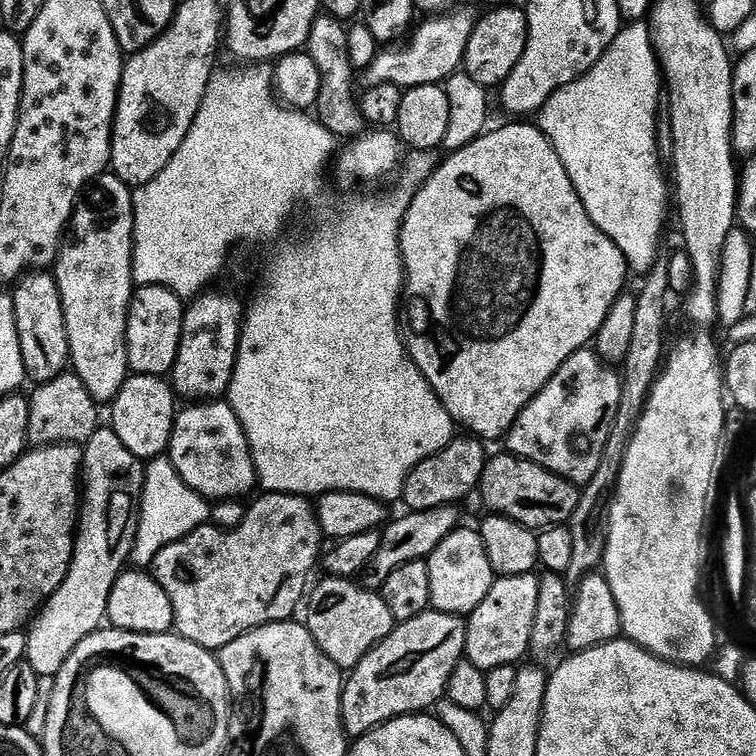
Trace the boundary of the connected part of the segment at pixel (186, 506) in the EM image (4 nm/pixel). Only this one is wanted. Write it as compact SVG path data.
M168 458L147 461L144 494L138 507L140 525L136 528L136 549L133 550L132 556L140 566L151 565L162 549L178 542L184 536L189 536L194 529L201 528L210 520L209 501L199 496L190 486L186 486L186 482Z

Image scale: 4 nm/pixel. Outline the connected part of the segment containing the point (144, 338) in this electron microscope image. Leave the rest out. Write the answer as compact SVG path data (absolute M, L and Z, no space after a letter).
M145 284L137 287L132 294L132 304L128 308L128 367L133 373L141 376L158 376L167 377L171 373L174 362L178 358L178 346L182 338L182 322L184 321L185 301L181 297L176 296L170 289L162 287L161 284Z

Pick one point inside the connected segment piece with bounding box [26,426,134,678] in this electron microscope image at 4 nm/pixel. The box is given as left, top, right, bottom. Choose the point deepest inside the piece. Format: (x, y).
(77, 608)

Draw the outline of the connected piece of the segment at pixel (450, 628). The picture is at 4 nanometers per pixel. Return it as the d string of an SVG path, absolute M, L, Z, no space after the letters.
M429 610L418 618L397 623L390 635L368 651L366 658L351 669L344 682L344 729L349 737L359 738L366 732L379 728L387 720L400 716L411 716L425 711L427 704L435 705L445 699L448 679L454 674L456 665L465 659L464 643L468 626L463 616L451 616L449 612Z

